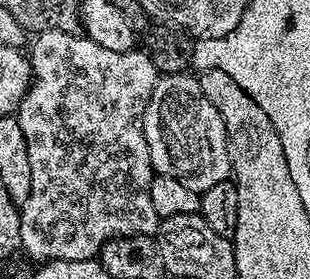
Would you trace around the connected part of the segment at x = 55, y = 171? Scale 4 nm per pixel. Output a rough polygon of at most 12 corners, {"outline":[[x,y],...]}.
{"outline":[[32,38],[21,246],[92,261],[156,234],[158,69]]}

